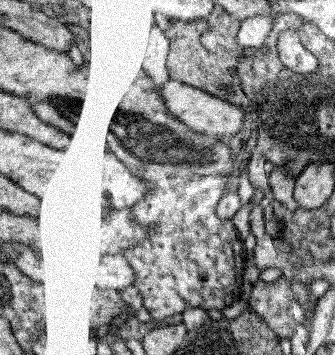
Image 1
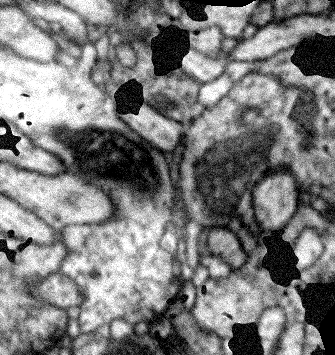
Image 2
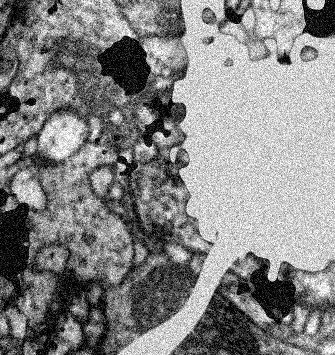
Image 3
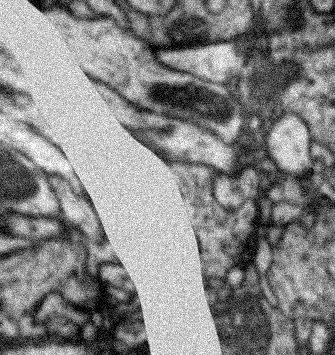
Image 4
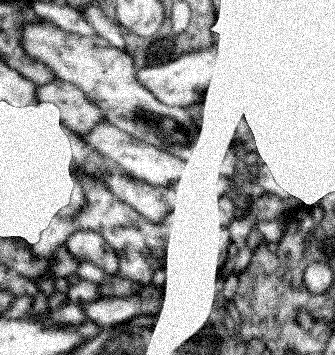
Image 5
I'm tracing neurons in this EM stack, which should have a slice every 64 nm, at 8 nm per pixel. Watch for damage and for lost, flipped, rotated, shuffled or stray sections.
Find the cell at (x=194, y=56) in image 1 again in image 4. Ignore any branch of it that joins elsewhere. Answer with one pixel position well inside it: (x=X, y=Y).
(x=188, y=25)

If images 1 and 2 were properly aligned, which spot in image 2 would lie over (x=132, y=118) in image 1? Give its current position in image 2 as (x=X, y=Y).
(x=87, y=128)

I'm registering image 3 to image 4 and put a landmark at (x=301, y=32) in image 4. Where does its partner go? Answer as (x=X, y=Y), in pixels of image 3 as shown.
(x=64, y=16)

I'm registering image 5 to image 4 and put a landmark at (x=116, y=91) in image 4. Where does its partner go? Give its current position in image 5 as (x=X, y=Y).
(x=83, y=96)

